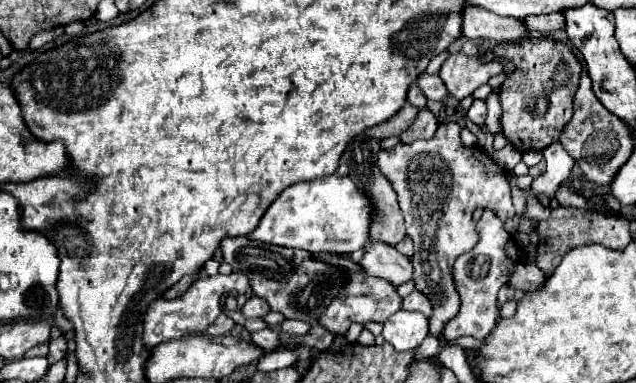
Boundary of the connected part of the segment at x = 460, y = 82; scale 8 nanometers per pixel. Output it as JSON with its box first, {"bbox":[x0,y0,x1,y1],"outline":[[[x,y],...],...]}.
{"bbox":[440,53,502,99],"outline":[[[452,53],[440,69],[440,79],[452,97],[464,99],[498,73],[502,73],[502,65],[494,59],[484,61],[480,55],[468,57],[464,53]]]}

